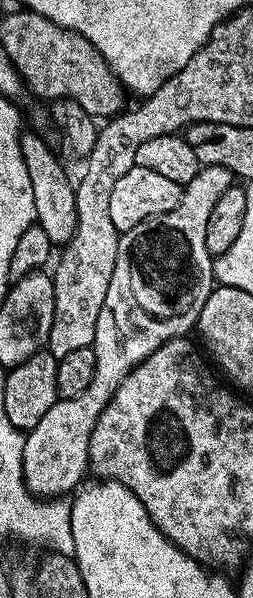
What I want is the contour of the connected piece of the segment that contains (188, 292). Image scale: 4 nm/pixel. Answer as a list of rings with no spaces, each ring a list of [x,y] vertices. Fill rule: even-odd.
[[[201,167],[189,183],[184,184],[179,205],[166,215],[155,219],[144,219],[139,225],[120,232],[117,240],[115,273],[111,273],[111,285],[107,285],[107,297],[103,309],[99,309],[99,321],[95,321],[93,352],[95,353],[95,377],[79,397],[58,398],[51,409],[25,435],[23,445],[23,477],[25,488],[35,497],[65,497],[76,492],[86,478],[89,466],[89,446],[95,421],[107,409],[115,389],[139,364],[155,349],[167,341],[188,336],[197,326],[199,313],[203,313],[203,304],[213,292],[214,256],[207,253],[207,221],[219,197],[228,187],[234,186],[235,176],[225,167]]]

